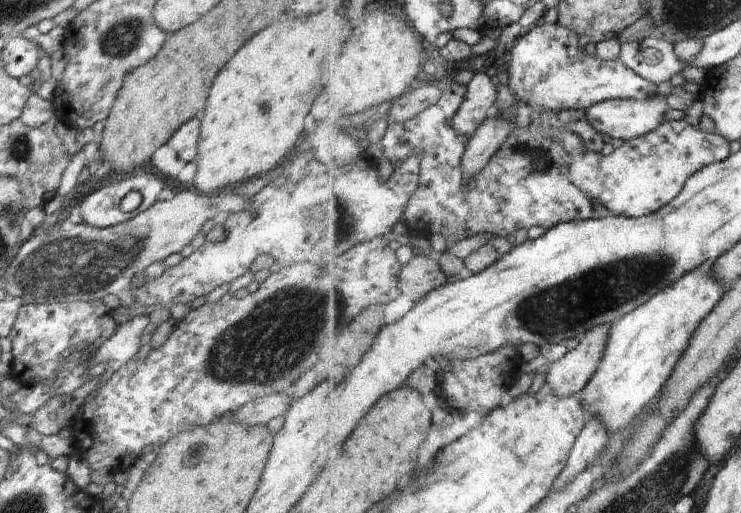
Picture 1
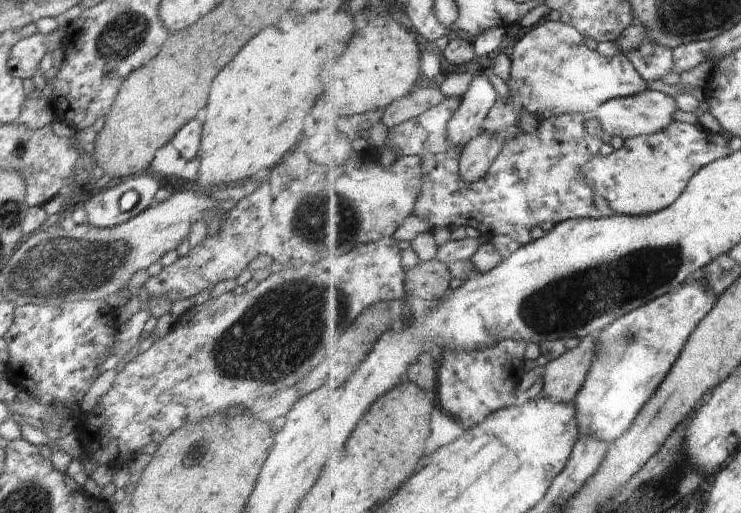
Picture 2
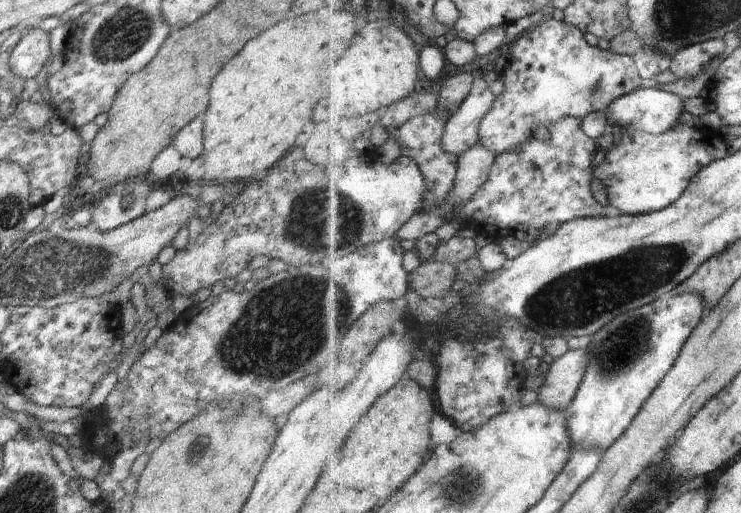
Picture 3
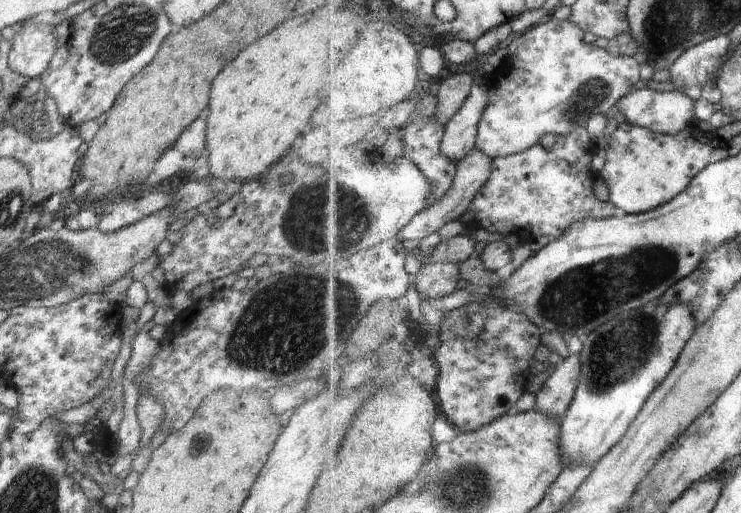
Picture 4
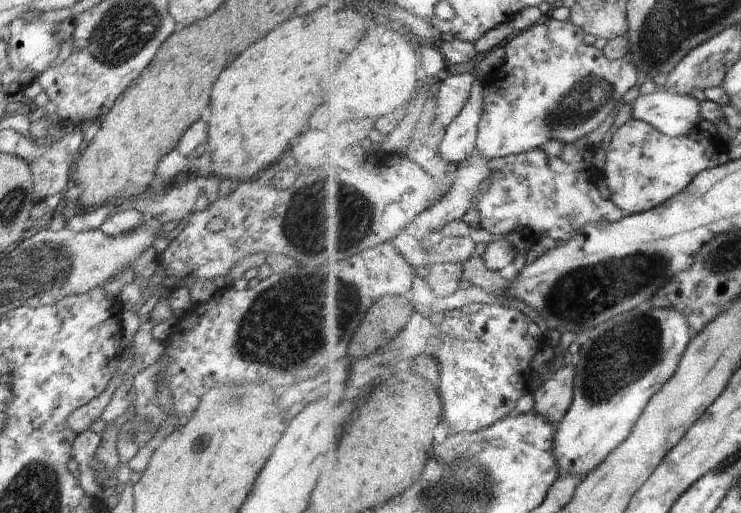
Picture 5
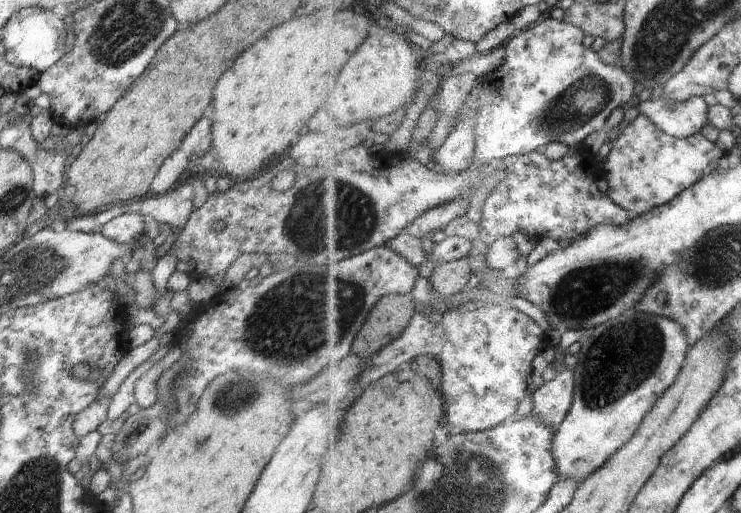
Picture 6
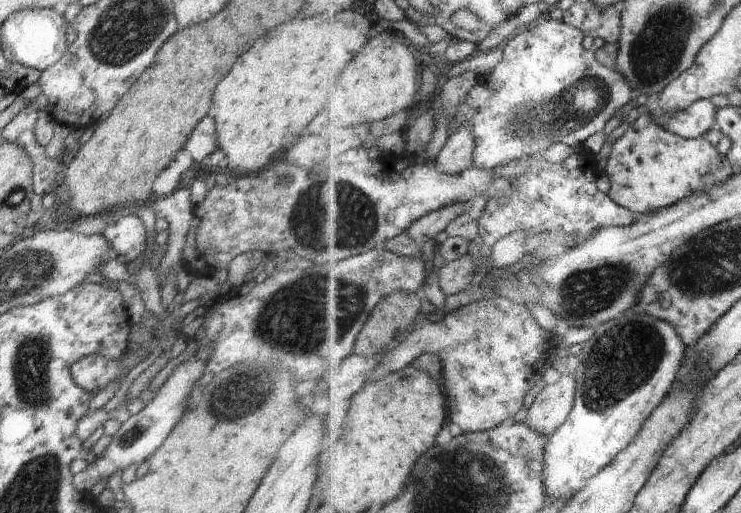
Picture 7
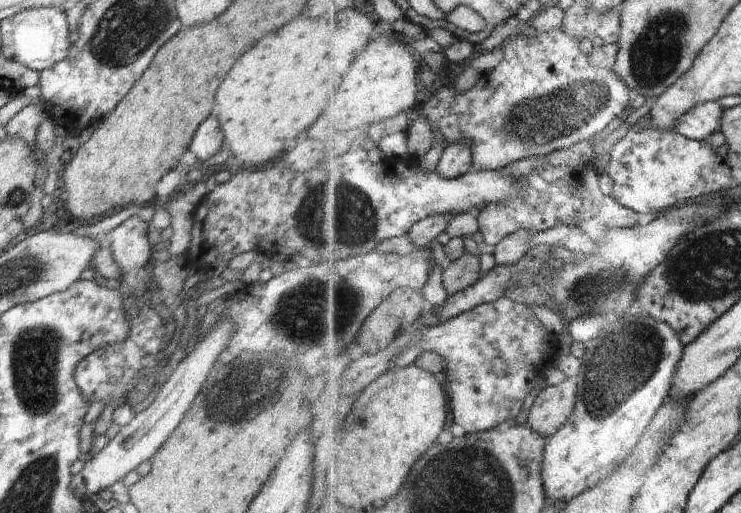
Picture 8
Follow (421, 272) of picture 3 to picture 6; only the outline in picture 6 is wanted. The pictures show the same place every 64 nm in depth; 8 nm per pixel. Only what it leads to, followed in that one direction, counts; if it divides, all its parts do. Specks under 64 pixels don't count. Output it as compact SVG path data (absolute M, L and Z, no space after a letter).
M469 258L437 264L429 281L441 298L450 298L454 294L463 292L472 278Z

